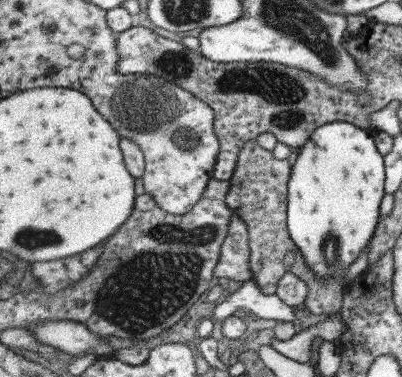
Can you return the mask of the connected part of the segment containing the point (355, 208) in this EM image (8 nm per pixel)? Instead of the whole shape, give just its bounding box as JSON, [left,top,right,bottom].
[286,122,384,291]

